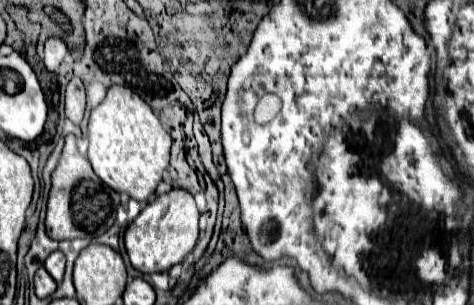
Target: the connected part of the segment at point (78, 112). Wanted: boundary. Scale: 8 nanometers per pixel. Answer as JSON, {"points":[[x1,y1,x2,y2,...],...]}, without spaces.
{"points":[[72,78,66,86,66,116,74,122,80,124,84,118,84,108,86,108,86,94,84,94,84,84,80,78]]}

